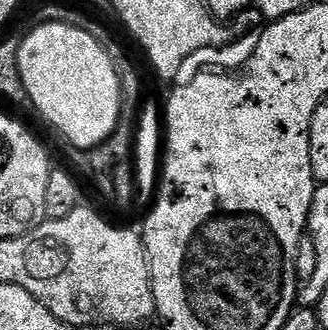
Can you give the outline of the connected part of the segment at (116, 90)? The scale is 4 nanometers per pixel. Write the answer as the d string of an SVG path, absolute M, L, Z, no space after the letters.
M40 22L19 44L21 81L32 103L75 147L102 146L115 132L121 109L119 74L109 53L84 28Z

